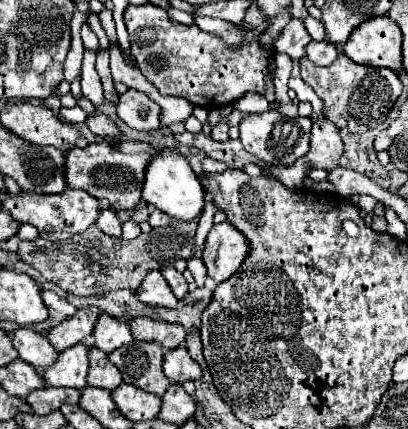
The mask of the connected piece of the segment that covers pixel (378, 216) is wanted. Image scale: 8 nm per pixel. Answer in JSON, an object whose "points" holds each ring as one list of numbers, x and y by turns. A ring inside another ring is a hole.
{"points":[[378,202,377,206,375,207,373,213,373,221,371,224,371,228,376,232,383,232,384,228,387,226,387,222,384,216,384,204]]}

